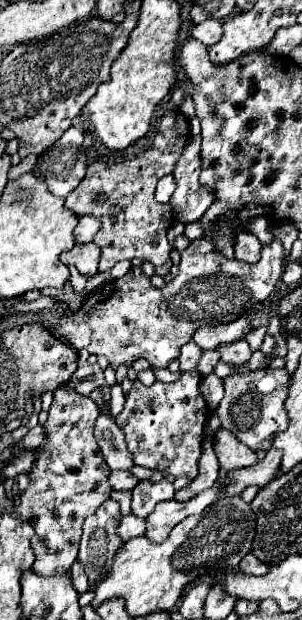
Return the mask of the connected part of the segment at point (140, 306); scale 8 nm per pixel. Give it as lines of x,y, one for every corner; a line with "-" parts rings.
205,237
191,241
189,247
181,253
179,275
165,283
165,287
157,289
151,285
151,277
143,275
141,267
131,267
129,273
121,279
115,279
93,295
87,297
83,307
69,317
57,317
51,311
41,311
39,315
49,321
51,331
55,337
67,341
73,349
87,349
91,355
107,357
109,365
117,369
119,365
131,365
137,359
147,359
155,369
165,369
173,359
179,357
179,349
191,341
193,333
201,325
215,325
215,323
229,323
235,321
245,311
253,309
259,301
267,299
275,289
277,281
283,273
283,247
281,241
275,239
271,245
265,245
261,251
261,261
257,265
241,263
237,259
227,259
211,241

